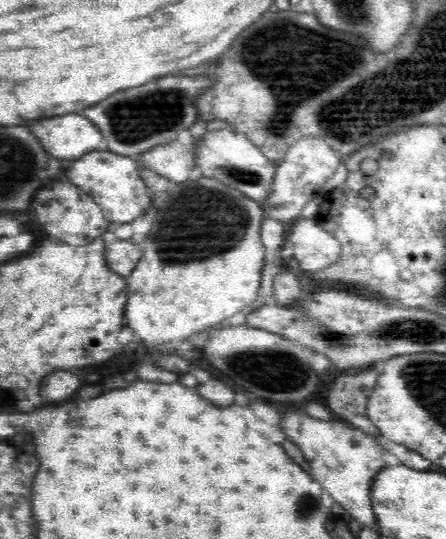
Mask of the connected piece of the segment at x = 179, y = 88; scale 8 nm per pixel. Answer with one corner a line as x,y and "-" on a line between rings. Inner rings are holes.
172,73
154,78
132,91
120,91
116,95
110,95
103,102
88,107
88,111
82,111
82,116
100,131
110,147
110,152
136,158
138,155
134,153
146,153
153,147
173,142
183,129
190,129
196,124
200,118
198,99
216,84
217,77
212,74
189,77

